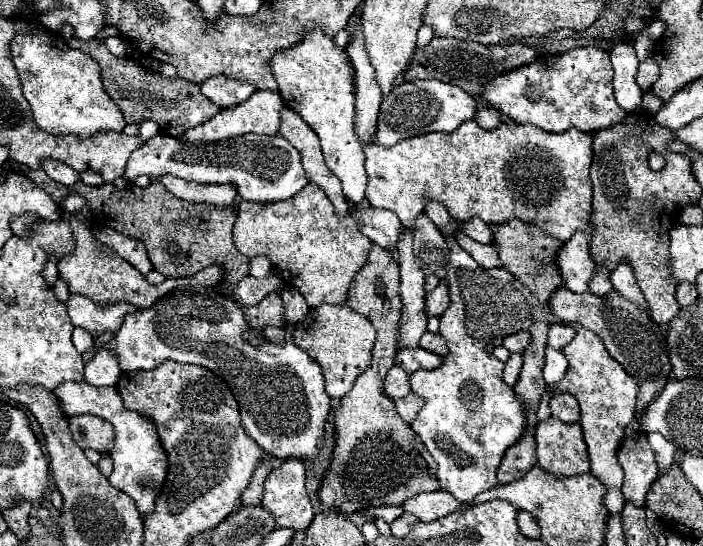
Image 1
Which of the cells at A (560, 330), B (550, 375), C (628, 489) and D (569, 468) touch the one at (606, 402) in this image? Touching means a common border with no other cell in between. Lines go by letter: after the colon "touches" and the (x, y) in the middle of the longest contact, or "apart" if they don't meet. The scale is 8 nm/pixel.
A: touches (573, 338)
B: touches (565, 372)
C: touches (621, 469)
D: touches (588, 456)

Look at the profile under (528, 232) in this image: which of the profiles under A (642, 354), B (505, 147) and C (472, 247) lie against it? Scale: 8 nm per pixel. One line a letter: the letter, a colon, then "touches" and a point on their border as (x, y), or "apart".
A: touches (552, 295)
B: touches (534, 224)
C: touches (497, 253)

